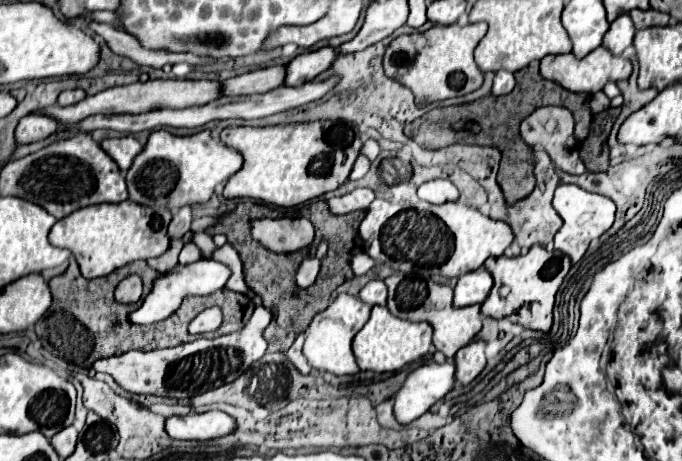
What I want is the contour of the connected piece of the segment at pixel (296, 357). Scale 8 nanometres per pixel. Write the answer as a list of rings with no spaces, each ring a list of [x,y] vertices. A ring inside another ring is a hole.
[[[298,334],[298,338],[294,340],[294,344],[288,348],[286,356],[288,360],[302,372],[302,374],[310,374],[312,366],[308,364],[308,360],[304,360],[304,354],[302,354],[302,346],[304,346],[304,334]]]

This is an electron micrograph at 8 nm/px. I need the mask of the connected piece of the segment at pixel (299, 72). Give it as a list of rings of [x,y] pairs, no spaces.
[[[320,48],[316,52],[306,52],[296,56],[288,66],[286,66],[286,86],[300,86],[304,82],[314,80],[318,74],[322,74],[332,60],[336,58],[334,48]]]

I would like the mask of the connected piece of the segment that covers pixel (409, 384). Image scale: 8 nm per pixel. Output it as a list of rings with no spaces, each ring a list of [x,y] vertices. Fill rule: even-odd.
[[[446,360],[444,364],[422,364],[416,370],[412,370],[404,382],[404,386],[400,388],[400,392],[394,398],[394,416],[400,424],[410,424],[416,418],[420,418],[424,412],[430,410],[432,404],[436,404],[438,400],[442,400],[456,384],[456,364],[454,360]]]

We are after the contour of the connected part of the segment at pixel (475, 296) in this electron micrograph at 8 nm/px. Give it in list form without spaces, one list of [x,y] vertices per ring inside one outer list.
[[[478,268],[474,272],[468,272],[458,278],[458,284],[454,288],[454,304],[470,306],[470,304],[482,304],[488,298],[488,292],[492,290],[492,276],[486,268]]]

